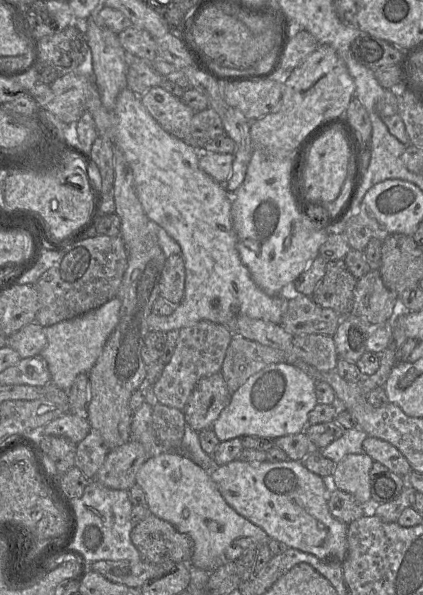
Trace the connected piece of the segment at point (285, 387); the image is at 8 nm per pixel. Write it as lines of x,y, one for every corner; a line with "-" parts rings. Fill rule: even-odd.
271,364
252,375
232,393
230,403
222,410
211,429
220,442
245,436
276,439
300,433
308,424
309,412
318,404
315,384
311,376
294,365

